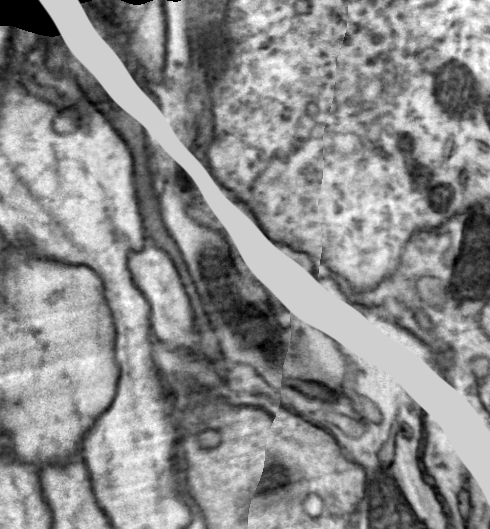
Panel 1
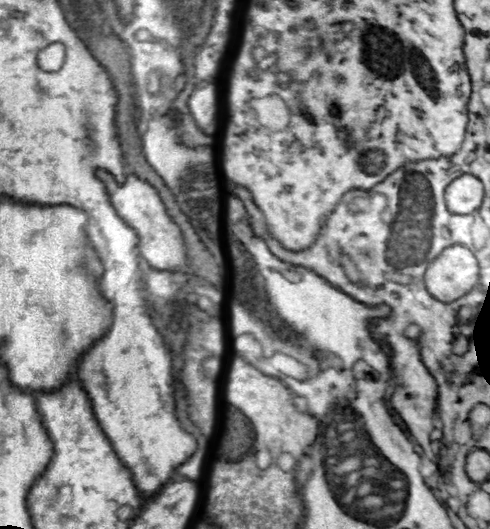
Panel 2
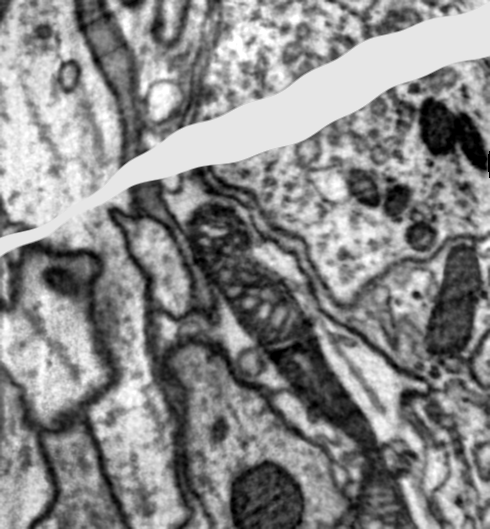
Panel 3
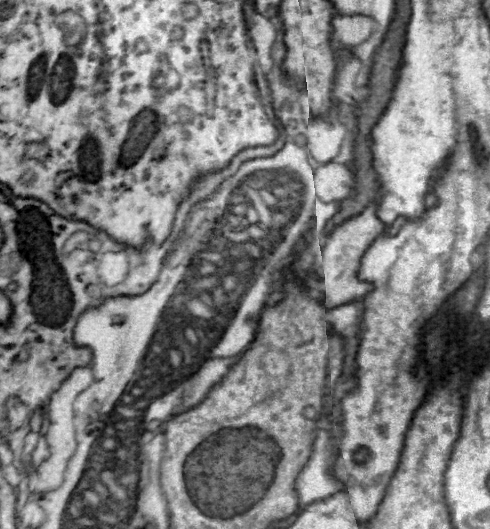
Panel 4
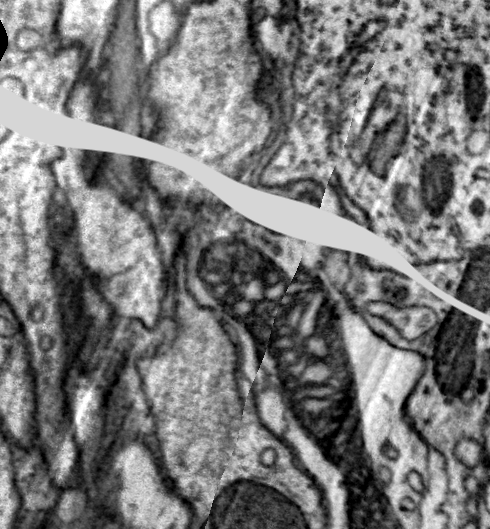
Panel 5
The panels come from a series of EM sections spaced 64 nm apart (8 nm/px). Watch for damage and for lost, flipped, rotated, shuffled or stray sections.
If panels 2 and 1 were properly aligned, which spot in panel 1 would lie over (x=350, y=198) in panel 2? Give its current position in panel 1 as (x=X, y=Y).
(x=417, y=234)

